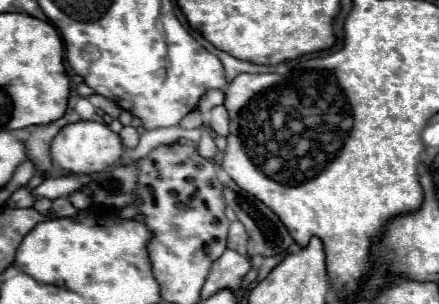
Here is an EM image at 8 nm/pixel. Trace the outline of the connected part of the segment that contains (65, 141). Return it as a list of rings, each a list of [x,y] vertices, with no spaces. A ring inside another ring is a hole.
[[[78,121],[66,125],[52,141],[50,147],[50,159],[56,167],[60,167],[64,173],[72,175],[94,175],[102,173],[108,167],[116,165],[118,159],[122,157],[124,147],[120,143],[120,137],[110,131],[108,125],[96,123],[96,121]]]

